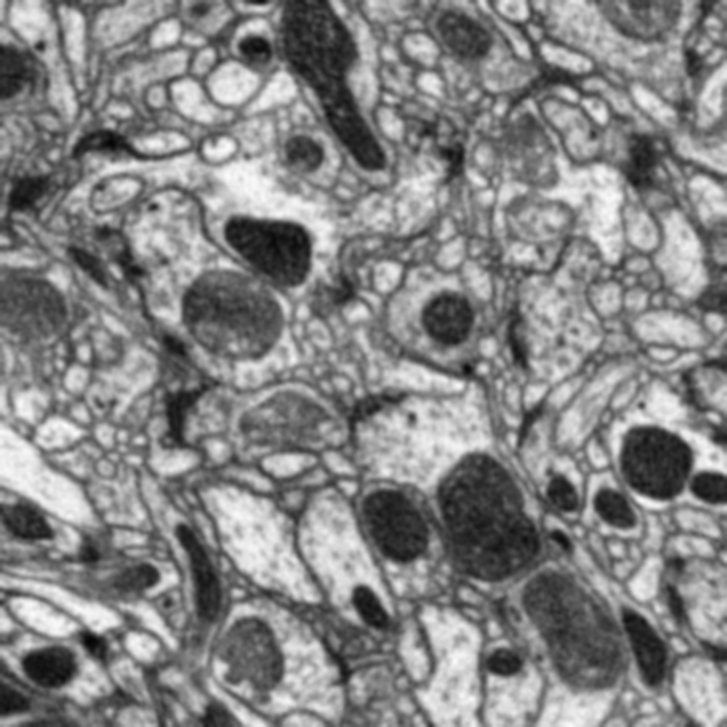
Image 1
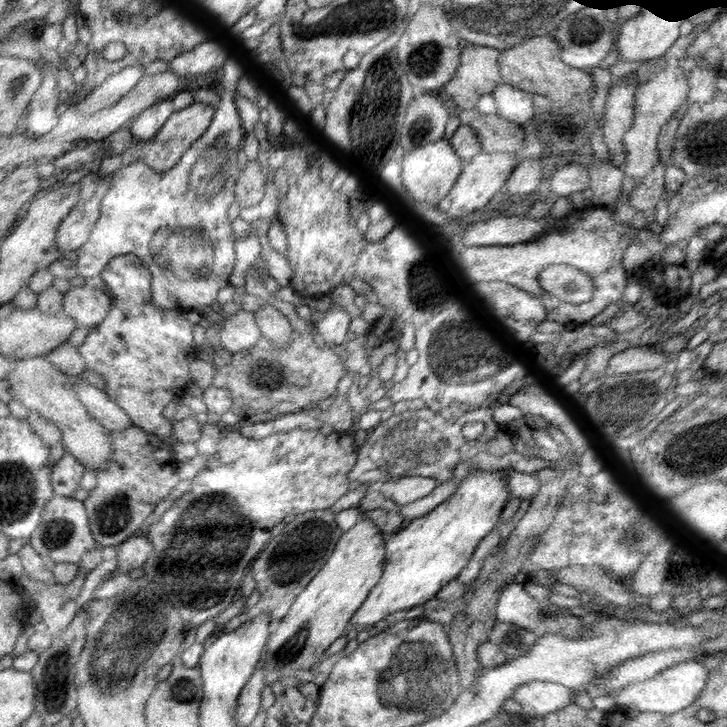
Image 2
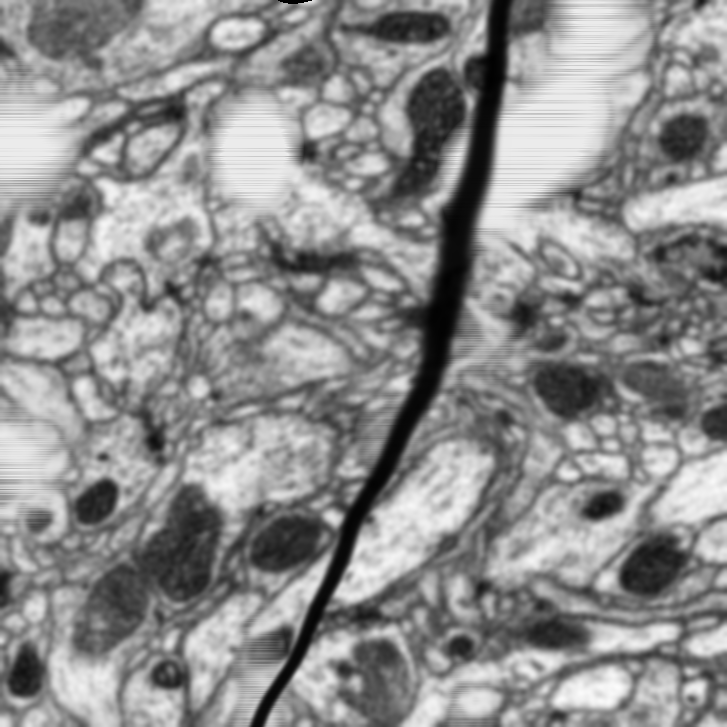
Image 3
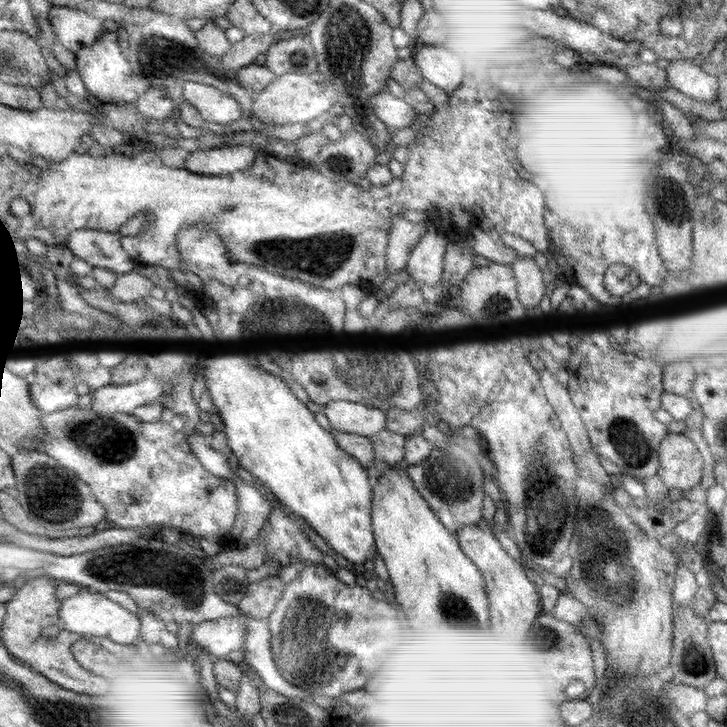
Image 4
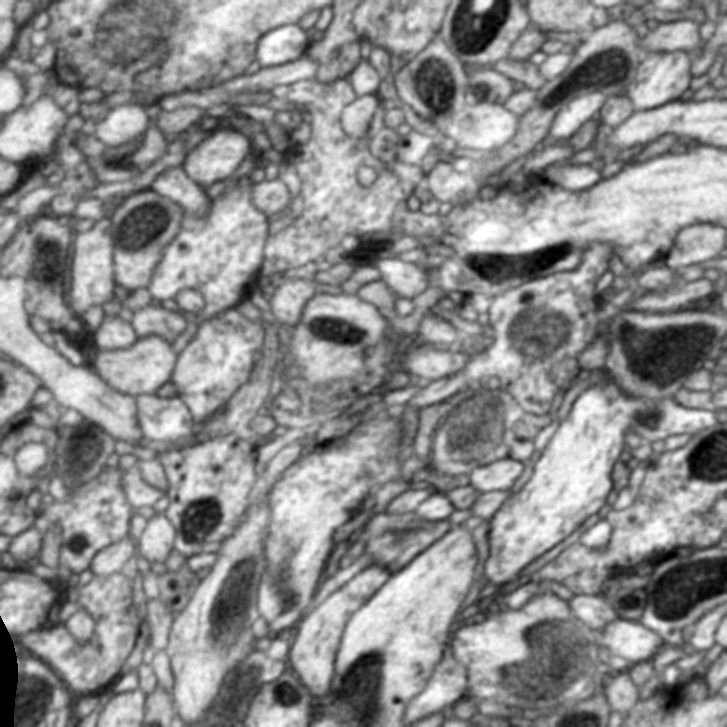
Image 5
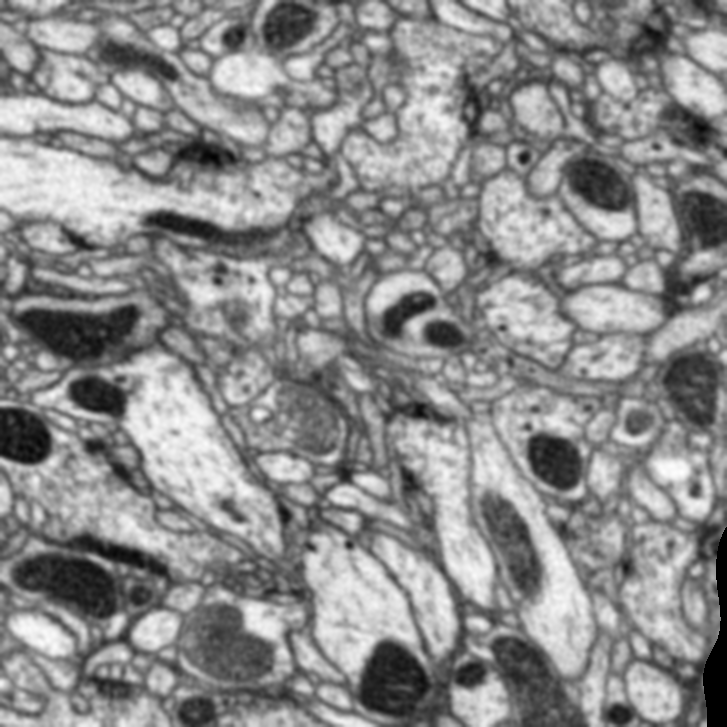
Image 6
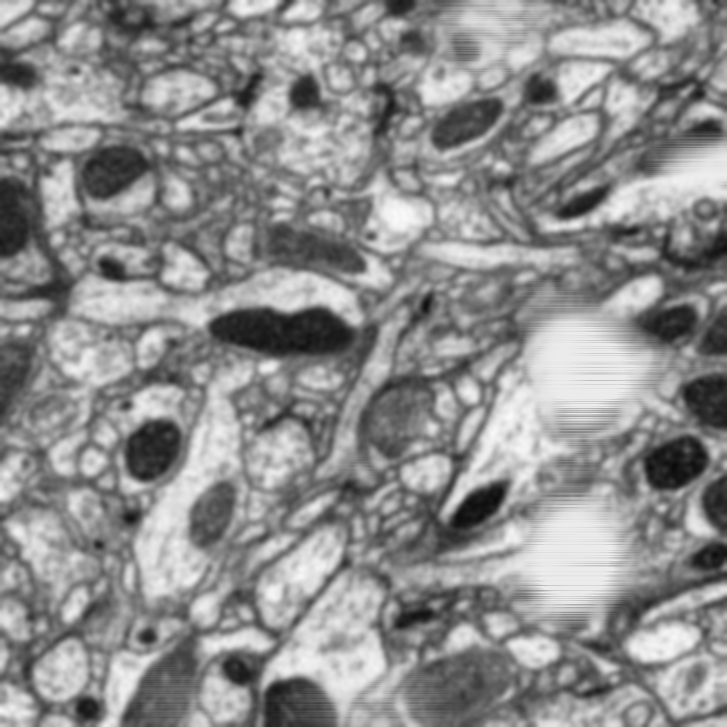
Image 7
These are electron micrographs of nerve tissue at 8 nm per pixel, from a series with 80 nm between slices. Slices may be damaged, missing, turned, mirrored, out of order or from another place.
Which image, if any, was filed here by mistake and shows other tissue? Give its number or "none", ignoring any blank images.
none

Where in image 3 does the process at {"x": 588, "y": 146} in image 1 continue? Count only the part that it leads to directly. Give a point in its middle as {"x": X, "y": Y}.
{"x": 143, "y": 149}

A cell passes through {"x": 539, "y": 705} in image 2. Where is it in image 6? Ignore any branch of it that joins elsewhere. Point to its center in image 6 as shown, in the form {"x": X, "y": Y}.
{"x": 154, "y": 631}

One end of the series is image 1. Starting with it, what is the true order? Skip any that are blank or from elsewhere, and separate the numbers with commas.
1, 2, 3, 4, 5, 6, 7

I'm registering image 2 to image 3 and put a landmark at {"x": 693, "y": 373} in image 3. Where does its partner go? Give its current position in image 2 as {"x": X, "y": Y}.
{"x": 675, "y": 392}

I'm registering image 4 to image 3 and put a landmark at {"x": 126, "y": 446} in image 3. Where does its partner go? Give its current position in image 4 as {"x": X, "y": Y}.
{"x": 602, "y": 378}

